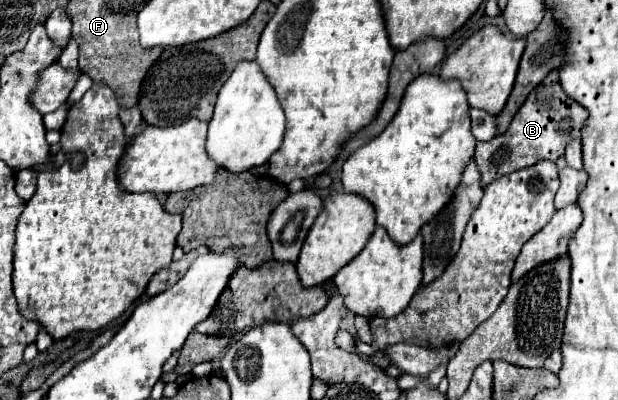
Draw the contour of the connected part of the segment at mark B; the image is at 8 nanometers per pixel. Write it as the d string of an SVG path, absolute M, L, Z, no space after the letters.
M556 71L548 73L544 81L528 95L524 105L514 115L508 131L504 135L496 135L488 143L478 143L474 161L480 171L480 185L486 187L494 179L514 173L524 167L532 167L538 161L556 161L564 155L566 145L572 139L582 137L582 127L588 119L588 111L572 101L558 83Z

